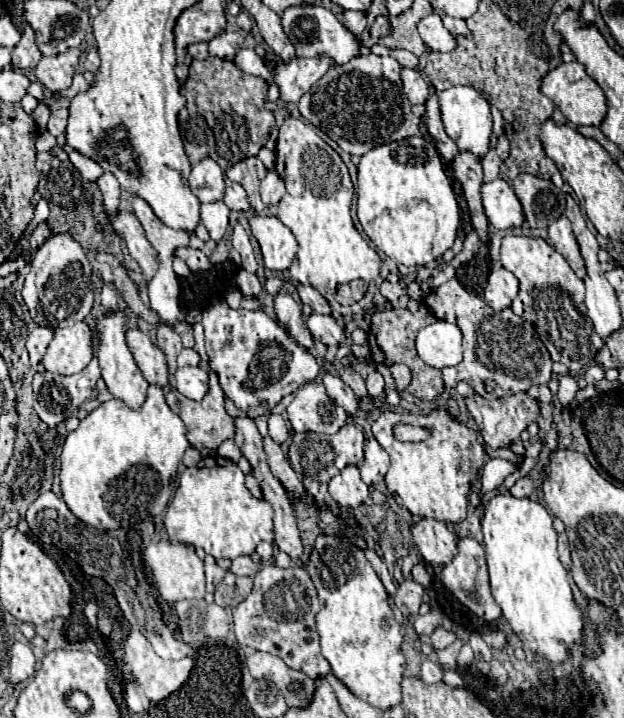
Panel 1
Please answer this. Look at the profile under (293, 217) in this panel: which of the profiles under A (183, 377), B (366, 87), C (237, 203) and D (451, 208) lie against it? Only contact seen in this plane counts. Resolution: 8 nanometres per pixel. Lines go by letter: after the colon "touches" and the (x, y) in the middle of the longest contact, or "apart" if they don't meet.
A: apart
B: touches (307, 122)
C: apart
D: touches (377, 250)

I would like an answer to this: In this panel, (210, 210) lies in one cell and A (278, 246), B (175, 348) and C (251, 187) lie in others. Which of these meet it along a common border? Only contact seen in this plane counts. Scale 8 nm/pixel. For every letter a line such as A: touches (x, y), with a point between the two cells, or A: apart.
A: apart
B: apart
C: apart

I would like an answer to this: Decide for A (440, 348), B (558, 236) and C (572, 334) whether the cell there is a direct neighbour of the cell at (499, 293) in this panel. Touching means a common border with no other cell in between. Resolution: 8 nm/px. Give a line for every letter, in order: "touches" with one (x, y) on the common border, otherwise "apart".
A: apart
B: apart
C: touches (516, 278)

